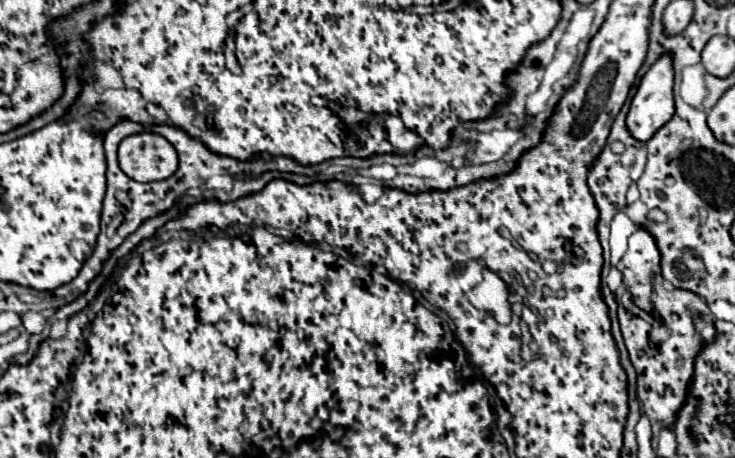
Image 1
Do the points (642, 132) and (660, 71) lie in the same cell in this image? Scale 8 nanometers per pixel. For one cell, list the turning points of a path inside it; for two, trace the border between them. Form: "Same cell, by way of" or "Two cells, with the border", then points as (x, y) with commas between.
Same cell, by way of (651, 105)

